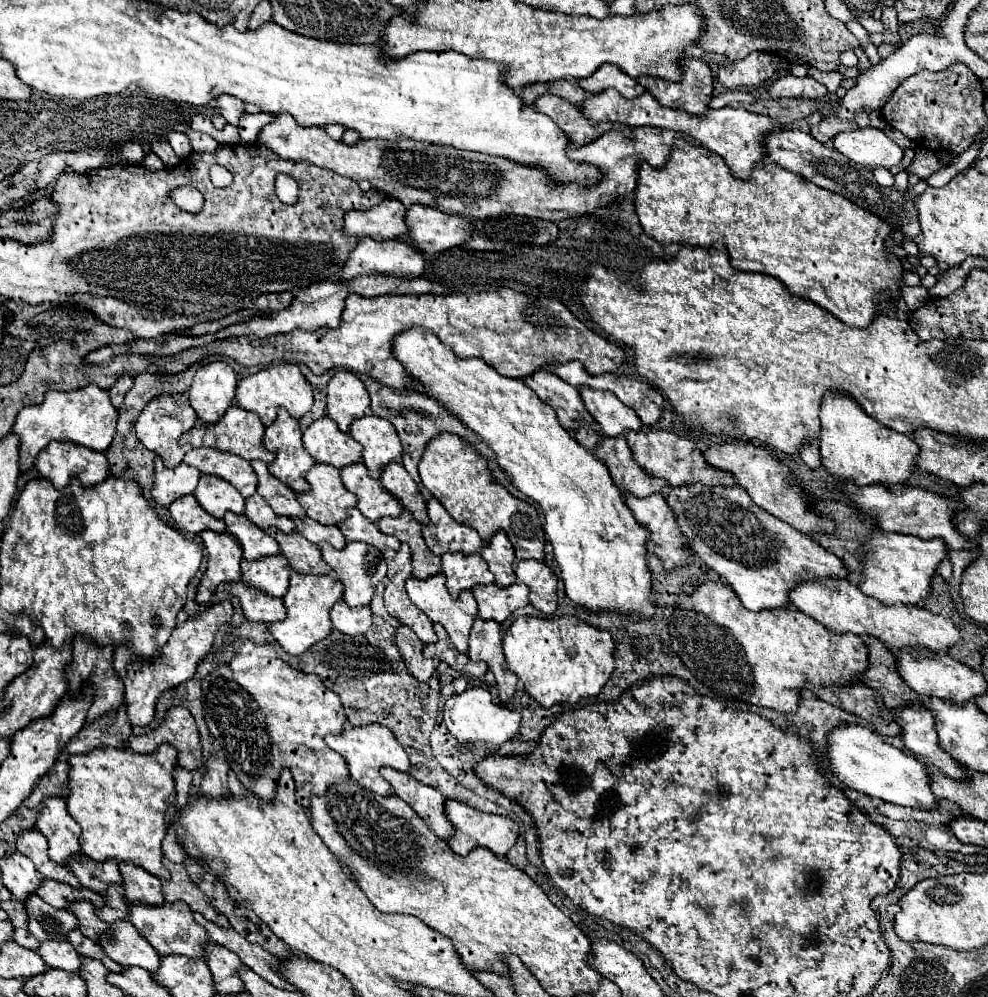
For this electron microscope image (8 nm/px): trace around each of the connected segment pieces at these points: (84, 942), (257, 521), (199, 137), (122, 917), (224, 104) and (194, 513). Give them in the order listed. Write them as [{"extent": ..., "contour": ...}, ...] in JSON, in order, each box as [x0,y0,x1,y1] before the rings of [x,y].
[{"extent":[68,929,124,973],"contour":[[[76,929],[74,933],[70,933],[70,935],[68,935],[68,941],[74,945],[74,949],[76,949],[80,955],[102,961],[102,963],[104,963],[110,971],[114,971],[114,973],[122,973],[122,971],[124,971],[122,965],[118,965],[116,961],[112,961],[112,959],[102,951],[102,947],[100,947],[98,943],[94,943],[92,939],[88,939],[80,929]]]},{"extent":[244,493,294,533],"contour":[[[254,493],[252,497],[246,499],[244,515],[246,515],[254,525],[258,525],[260,529],[278,527],[278,529],[282,529],[284,533],[292,533],[292,531],[294,531],[294,521],[288,519],[288,517],[276,515],[276,513],[270,509],[270,505],[268,505],[264,499],[260,499],[258,493]]]},{"extent":[186,129,220,153],"contour":[[[192,129],[186,131],[186,135],[190,137],[190,143],[192,143],[192,149],[198,151],[198,153],[216,153],[216,149],[220,147],[218,141],[206,133],[196,133]]]},{"extent":[96,885,130,925],"contour":[[[110,885],[104,897],[104,907],[96,909],[96,915],[108,925],[112,925],[116,921],[128,921],[128,913],[130,909],[126,899],[122,897],[122,885]]]},{"extent":[216,93,244,125],"contour":[[[222,93],[222,97],[216,99],[216,107],[230,125],[238,125],[240,115],[244,113],[244,103],[238,97],[232,97],[226,93]]]},{"extent":[168,495,226,533],"contour":[[[186,495],[182,499],[176,499],[170,507],[168,507],[172,519],[176,521],[176,525],[184,531],[184,533],[200,533],[200,531],[216,531],[216,533],[224,533],[226,525],[222,519],[210,517],[210,513],[206,513],[198,501],[192,495]]]}]

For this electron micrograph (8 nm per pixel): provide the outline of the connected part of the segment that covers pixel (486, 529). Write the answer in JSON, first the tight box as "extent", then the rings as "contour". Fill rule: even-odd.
{"extent":[418,433,546,559],"contour":[[[452,433],[436,435],[426,445],[426,451],[418,463],[418,473],[424,487],[458,523],[476,529],[482,539],[490,539],[496,531],[506,531],[518,559],[544,559],[546,533],[542,529],[538,511],[496,483],[490,475],[488,459],[470,447],[470,443],[454,437]]]}

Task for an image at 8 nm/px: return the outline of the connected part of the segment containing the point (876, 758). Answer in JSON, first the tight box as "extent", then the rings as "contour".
{"extent":[826,723,936,809],"contour":[[[840,723],[832,727],[826,735],[826,755],[830,773],[850,789],[894,805],[918,809],[936,807],[936,797],[930,791],[930,777],[924,763],[912,755],[906,755],[894,745],[884,743],[882,737],[868,727],[854,723]]]}

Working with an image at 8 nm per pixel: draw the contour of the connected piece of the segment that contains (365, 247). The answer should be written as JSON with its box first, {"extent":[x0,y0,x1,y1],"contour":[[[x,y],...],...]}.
{"extent":[338,237,424,281],"contour":[[[362,237],[356,247],[350,251],[348,261],[344,263],[338,281],[350,281],[358,275],[394,275],[394,277],[404,277],[404,279],[414,279],[420,277],[424,271],[424,257],[420,251],[416,251],[412,245],[400,239],[390,239],[390,241],[374,241],[370,237]]]}

